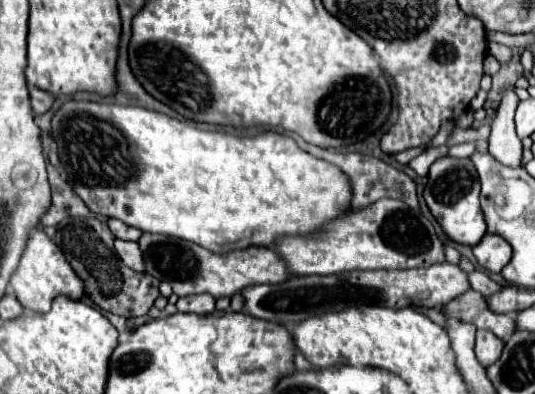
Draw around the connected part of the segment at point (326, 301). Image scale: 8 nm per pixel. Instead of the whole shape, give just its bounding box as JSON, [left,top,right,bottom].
[239,262,469,326]

